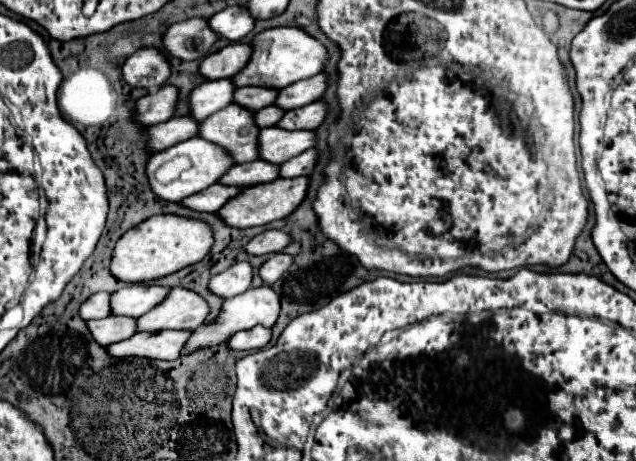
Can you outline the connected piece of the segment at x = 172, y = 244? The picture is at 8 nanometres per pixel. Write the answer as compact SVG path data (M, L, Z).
M154 215L118 239L112 251L110 273L124 283L154 281L200 261L200 257L210 251L210 245L212 233L206 229L206 223L178 215Z

